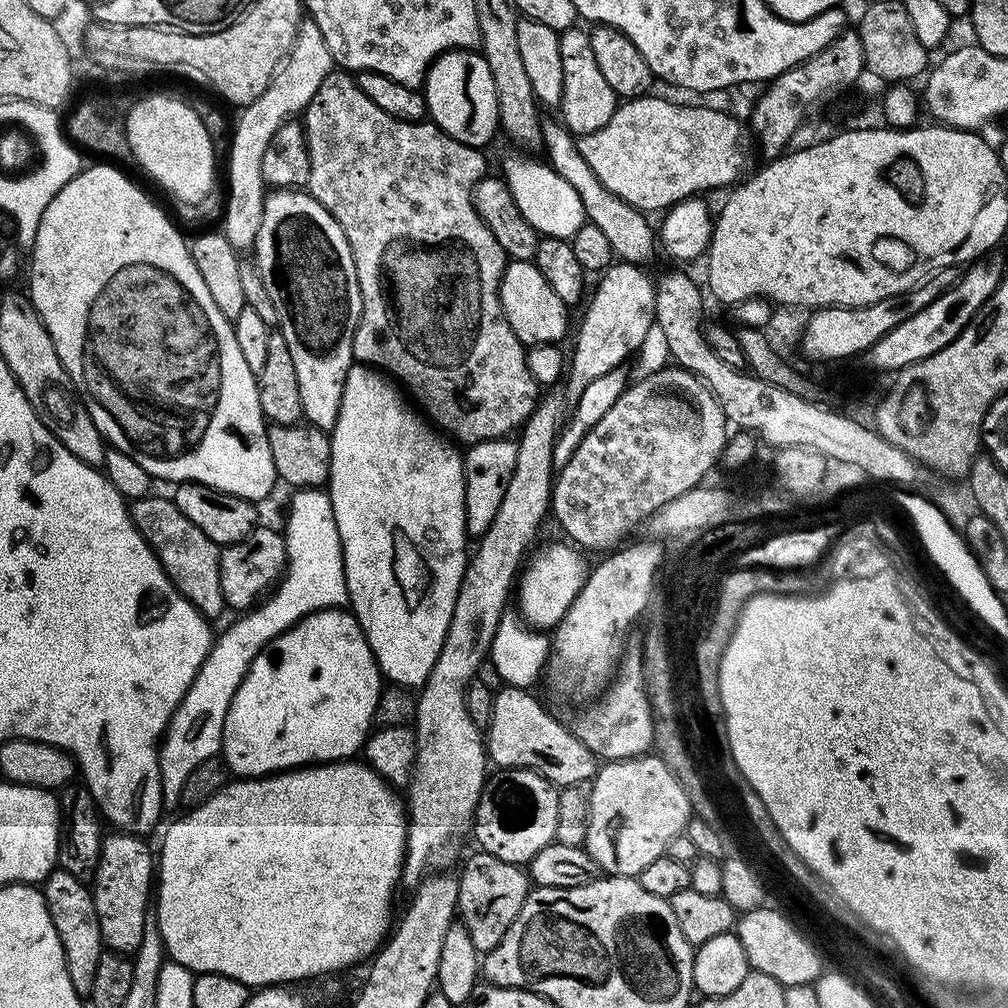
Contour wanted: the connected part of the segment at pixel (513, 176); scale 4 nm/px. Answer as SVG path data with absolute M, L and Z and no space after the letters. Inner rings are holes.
M516 156L510 157L504 164L504 173L502 173L504 183L512 191L513 196L518 198L520 212L526 218L526 222L530 222L530 226L536 229L537 233L545 236L557 236L563 240L571 238L586 223L582 200L574 187L570 186L565 178L560 177L549 163L541 162L539 164L536 158L528 159L532 160L519 160Z

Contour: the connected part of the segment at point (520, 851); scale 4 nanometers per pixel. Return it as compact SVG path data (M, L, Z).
M502 768L493 771L484 782L476 807L471 835L476 836L479 851L494 854L502 862L531 865L532 859L556 838L560 788L533 768Z

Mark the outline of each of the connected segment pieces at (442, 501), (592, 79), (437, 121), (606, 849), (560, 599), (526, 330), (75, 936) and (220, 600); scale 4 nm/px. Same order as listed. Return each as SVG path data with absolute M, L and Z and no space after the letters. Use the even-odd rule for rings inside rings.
M353 366L348 372L340 403L340 413L336 419L336 425L330 429L332 442L330 495L340 535L340 545L344 551L344 576L348 580L350 608L356 621L360 624L360 629L364 631L364 637L367 638L376 664L380 667L380 675L385 681L401 684L409 690L419 690L424 687L430 670L434 670L434 662L444 645L444 639L450 626L450 618L454 614L454 602L460 593L460 583L470 559L470 548L464 545L468 523L464 513L464 458L459 451L456 453L443 440L445 437L423 415L420 415L421 417L415 416L404 405L403 398L383 378L385 379L379 371L368 366Z
M573 26L560 33L560 53L562 54L562 74L564 81L562 82L562 94L558 111L561 112L563 125L569 132L577 137L588 134L594 134L600 131L608 122L618 107L618 97L614 90L610 90L610 85L606 83L606 78L602 78L602 70L598 70L598 58L594 58L594 50L592 49L592 37L587 31L583 32L580 26Z
M453 50L444 53L429 66L422 91L431 123L441 128L444 135L481 150L487 149L496 132L498 136L498 94L490 66L479 51Z
M645 754L642 756L633 756L630 762L608 762L597 771L596 775L591 781L588 792L589 797L589 816L587 834L584 839L583 847L599 862L602 868L608 868L608 865L617 864L619 875L630 876L633 878L639 877L642 870L646 870L646 866L650 866L650 862L654 862L654 858L665 855L668 844L671 842L672 837L677 835L682 828L682 818L680 820L680 807L684 804L686 799L686 789L679 780L676 779L675 774L664 765L663 760L656 754Z
M565 541L562 542L550 542L548 544L542 545L532 556L530 560L530 564L532 567L530 567L522 576L522 580L518 582L518 588L520 584L520 592L518 594L518 604L520 606L520 612L519 615L521 616L521 619L525 621L525 623L536 630L552 630L558 625L559 621L562 617L565 616L567 610L569 610L569 606L571 606L575 600L575 598L578 596L579 592L581 592L582 587L585 585L585 582L588 578L590 566L587 565L583 556L584 555L579 549L576 549L573 545L570 545L569 543L566 543Z
M512 260L500 278L500 309L510 322L514 334L525 346L559 345L568 332L569 309L554 294L546 278L531 260Z
M53 870L43 880L42 891L46 906L50 910L50 918L54 922L54 930L62 942L62 950L68 963L70 982L76 993L82 998L91 997L94 986L94 970L98 970L98 962L105 947L89 885L79 876L63 870Z
M149 494L133 499L130 504L130 520L137 532L152 545L152 551L160 559L160 565L172 584L196 608L201 616L213 618L226 612L224 591L220 585L221 549L182 510L178 510L175 499Z

